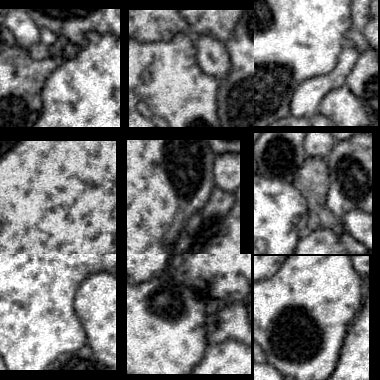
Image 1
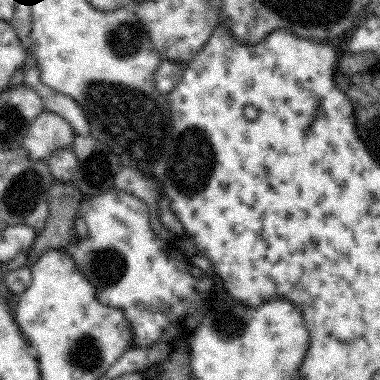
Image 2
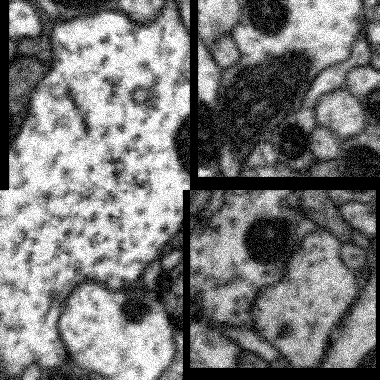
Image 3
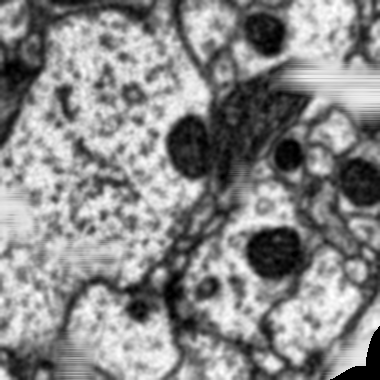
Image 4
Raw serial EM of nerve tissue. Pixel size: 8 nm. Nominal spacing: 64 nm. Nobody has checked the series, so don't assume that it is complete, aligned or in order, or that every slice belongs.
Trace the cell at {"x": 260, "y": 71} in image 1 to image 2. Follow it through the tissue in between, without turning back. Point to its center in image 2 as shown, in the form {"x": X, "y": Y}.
{"x": 103, "y": 61}

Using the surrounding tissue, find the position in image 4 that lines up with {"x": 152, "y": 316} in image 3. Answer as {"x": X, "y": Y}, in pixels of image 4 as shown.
{"x": 160, "y": 316}

